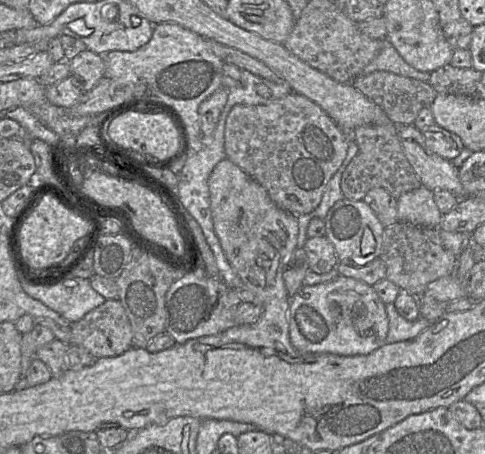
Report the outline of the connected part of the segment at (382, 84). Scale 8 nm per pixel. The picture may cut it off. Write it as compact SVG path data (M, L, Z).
M374 71L366 76L359 75L351 84L378 105L396 125L413 125L420 110L430 107L438 94L428 81L420 81L387 71Z

